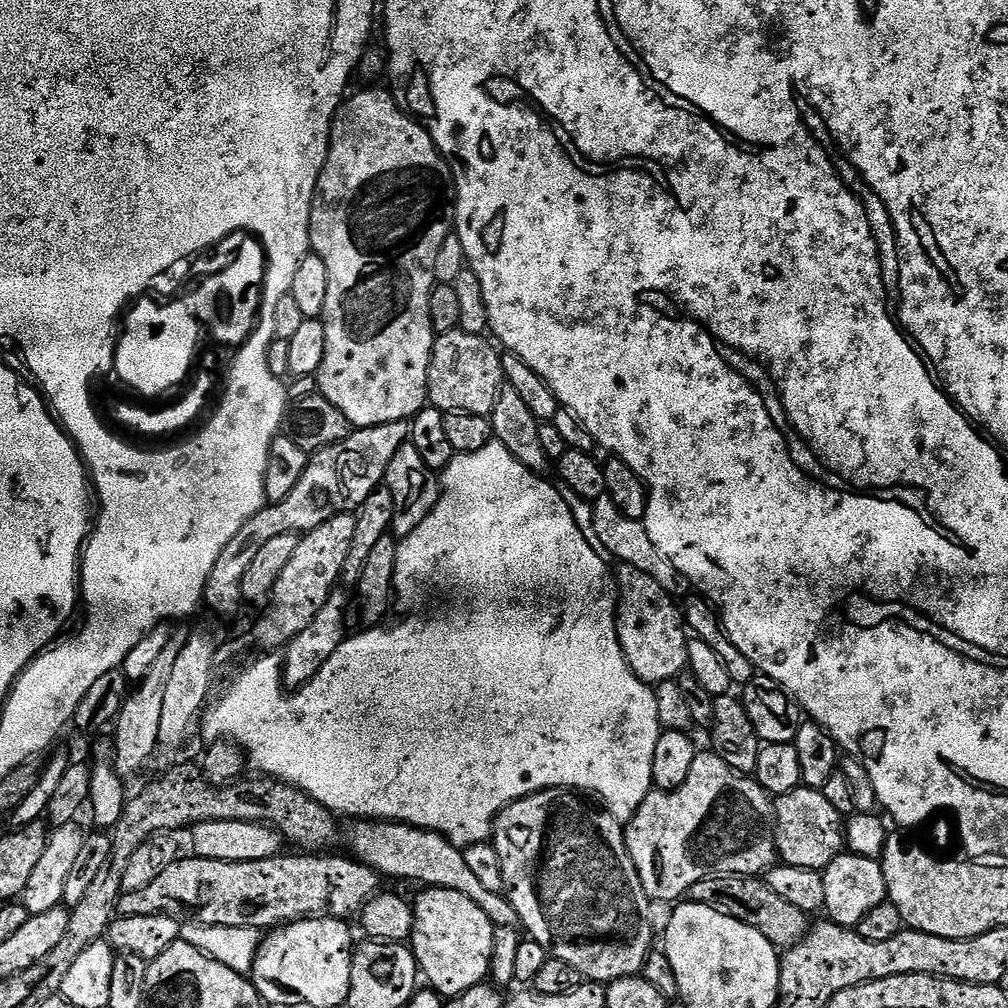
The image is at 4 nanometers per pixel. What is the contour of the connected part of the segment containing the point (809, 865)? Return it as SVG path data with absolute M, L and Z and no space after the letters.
M803 786L790 790L790 794L775 797L776 850L779 859L790 866L802 866L806 870L823 872L834 862L836 856L845 851L845 817L840 815L830 802L826 802L823 791Z

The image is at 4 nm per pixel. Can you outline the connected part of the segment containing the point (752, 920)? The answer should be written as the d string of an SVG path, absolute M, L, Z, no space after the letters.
M707 876L702 882L690 886L687 899L694 904L717 908L742 921L746 926L758 930L778 950L787 950L797 944L810 927L809 913L798 910L798 906L786 902L779 894L770 890L767 879L755 876Z

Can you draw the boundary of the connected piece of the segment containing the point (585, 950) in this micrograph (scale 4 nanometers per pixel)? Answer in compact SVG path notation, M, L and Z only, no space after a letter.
M543 788L541 792L535 792L529 796L522 797L520 800L515 800L513 804L507 804L496 815L496 820L492 823L492 839L490 843L498 850L498 858L502 858L504 892L514 906L517 919L522 925L523 931L531 939L538 941L541 946L548 949L555 959L562 962L570 962L570 966L574 966L574 970L578 970L585 981L607 986L612 980L626 976L639 976L643 973L644 963L648 961L648 954L654 948L654 944L652 944L654 933L650 926L650 906L652 901L648 899L646 890L642 890L642 878L638 878L638 870L630 858L630 850L624 841L625 825L621 821L615 820L611 812L601 810L599 807L597 807L598 809L591 808L590 805L583 804L579 799L583 800L575 791L566 788Z

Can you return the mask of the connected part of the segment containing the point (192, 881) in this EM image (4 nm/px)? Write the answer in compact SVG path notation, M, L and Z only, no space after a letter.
M281 854L279 856L271 856L270 858L262 858L258 862L218 862L217 860L202 860L199 858L181 858L175 860L170 866L166 866L166 870L162 870L162 874L158 874L158 878L154 878L154 882L150 882L150 886L142 886L142 890L134 890L133 892L124 892L119 902L116 904L117 913L120 916L163 916L165 914L183 917L183 912L189 916L189 921L195 922L200 926L215 926L217 928L254 928L257 930L272 930L277 926L283 926L293 920L307 920L309 916L334 916L337 920L347 921L348 916L352 918L359 917L360 911L372 901L373 896L381 891L382 877L370 866L361 864L355 858L344 856L332 856L336 854L295 854L296 856L287 856Z

